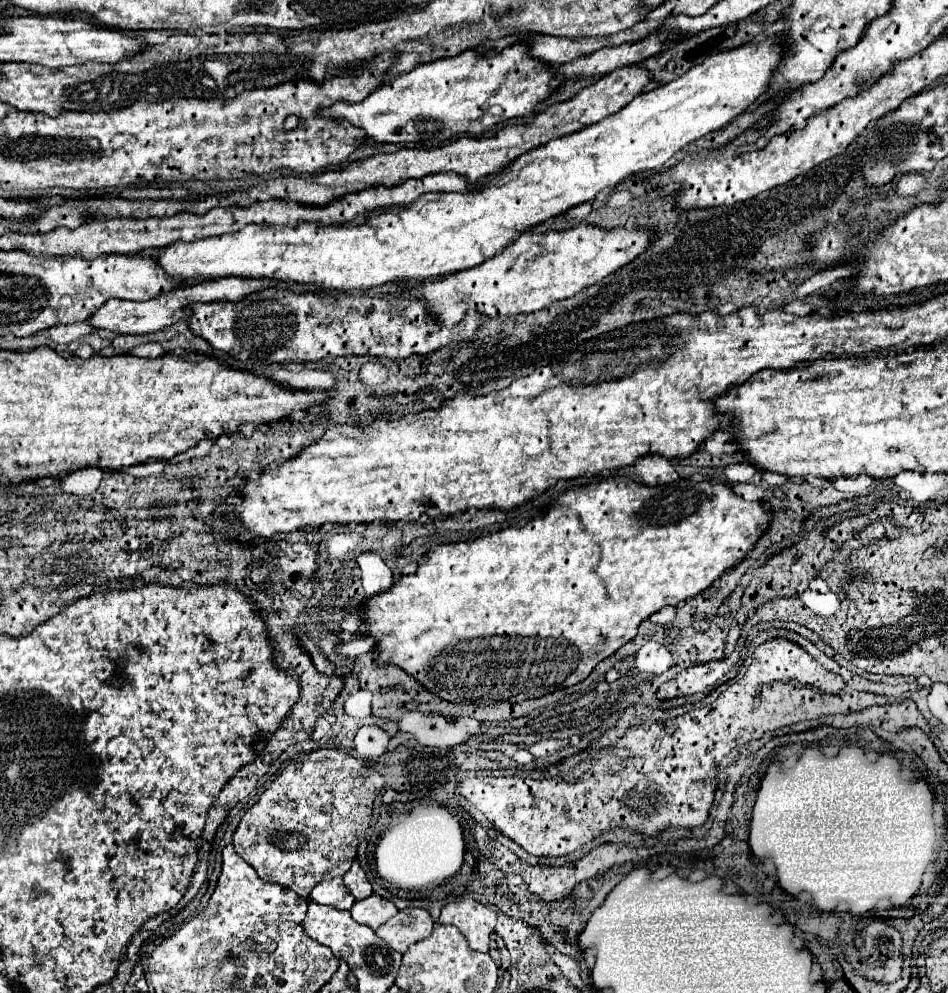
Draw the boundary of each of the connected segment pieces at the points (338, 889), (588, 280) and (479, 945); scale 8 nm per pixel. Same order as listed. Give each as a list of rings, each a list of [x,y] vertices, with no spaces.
[[[332,878],[332,880],[324,880],[320,884],[314,886],[310,898],[318,904],[328,904],[340,910],[350,910],[352,904],[356,902],[354,896],[350,894],[350,890],[344,886],[342,878]]]
[[[578,224],[570,230],[550,230],[546,234],[522,232],[500,254],[480,266],[448,274],[440,282],[422,282],[416,288],[408,288],[404,296],[426,300],[428,312],[450,324],[462,322],[470,308],[488,318],[538,312],[556,300],[566,300],[582,292],[636,260],[648,248],[654,232],[654,228],[602,230],[588,224]]]
[[[456,900],[442,908],[440,924],[456,926],[468,940],[470,948],[488,952],[490,934],[494,932],[496,912],[476,900]]]

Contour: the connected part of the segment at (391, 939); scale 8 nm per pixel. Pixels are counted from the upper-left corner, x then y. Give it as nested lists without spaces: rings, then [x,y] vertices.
[[[404,908],[382,924],[376,934],[396,952],[404,954],[410,944],[424,940],[432,932],[432,916],[422,908]]]

